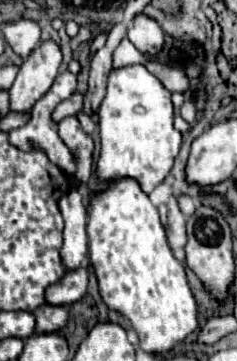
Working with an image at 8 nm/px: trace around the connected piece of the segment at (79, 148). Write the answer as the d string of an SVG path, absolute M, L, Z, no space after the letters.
M68 116L58 122L58 136L70 148L76 160L76 174L74 178L82 184L88 182L92 173L92 154L94 154L94 140L86 134L76 116Z

